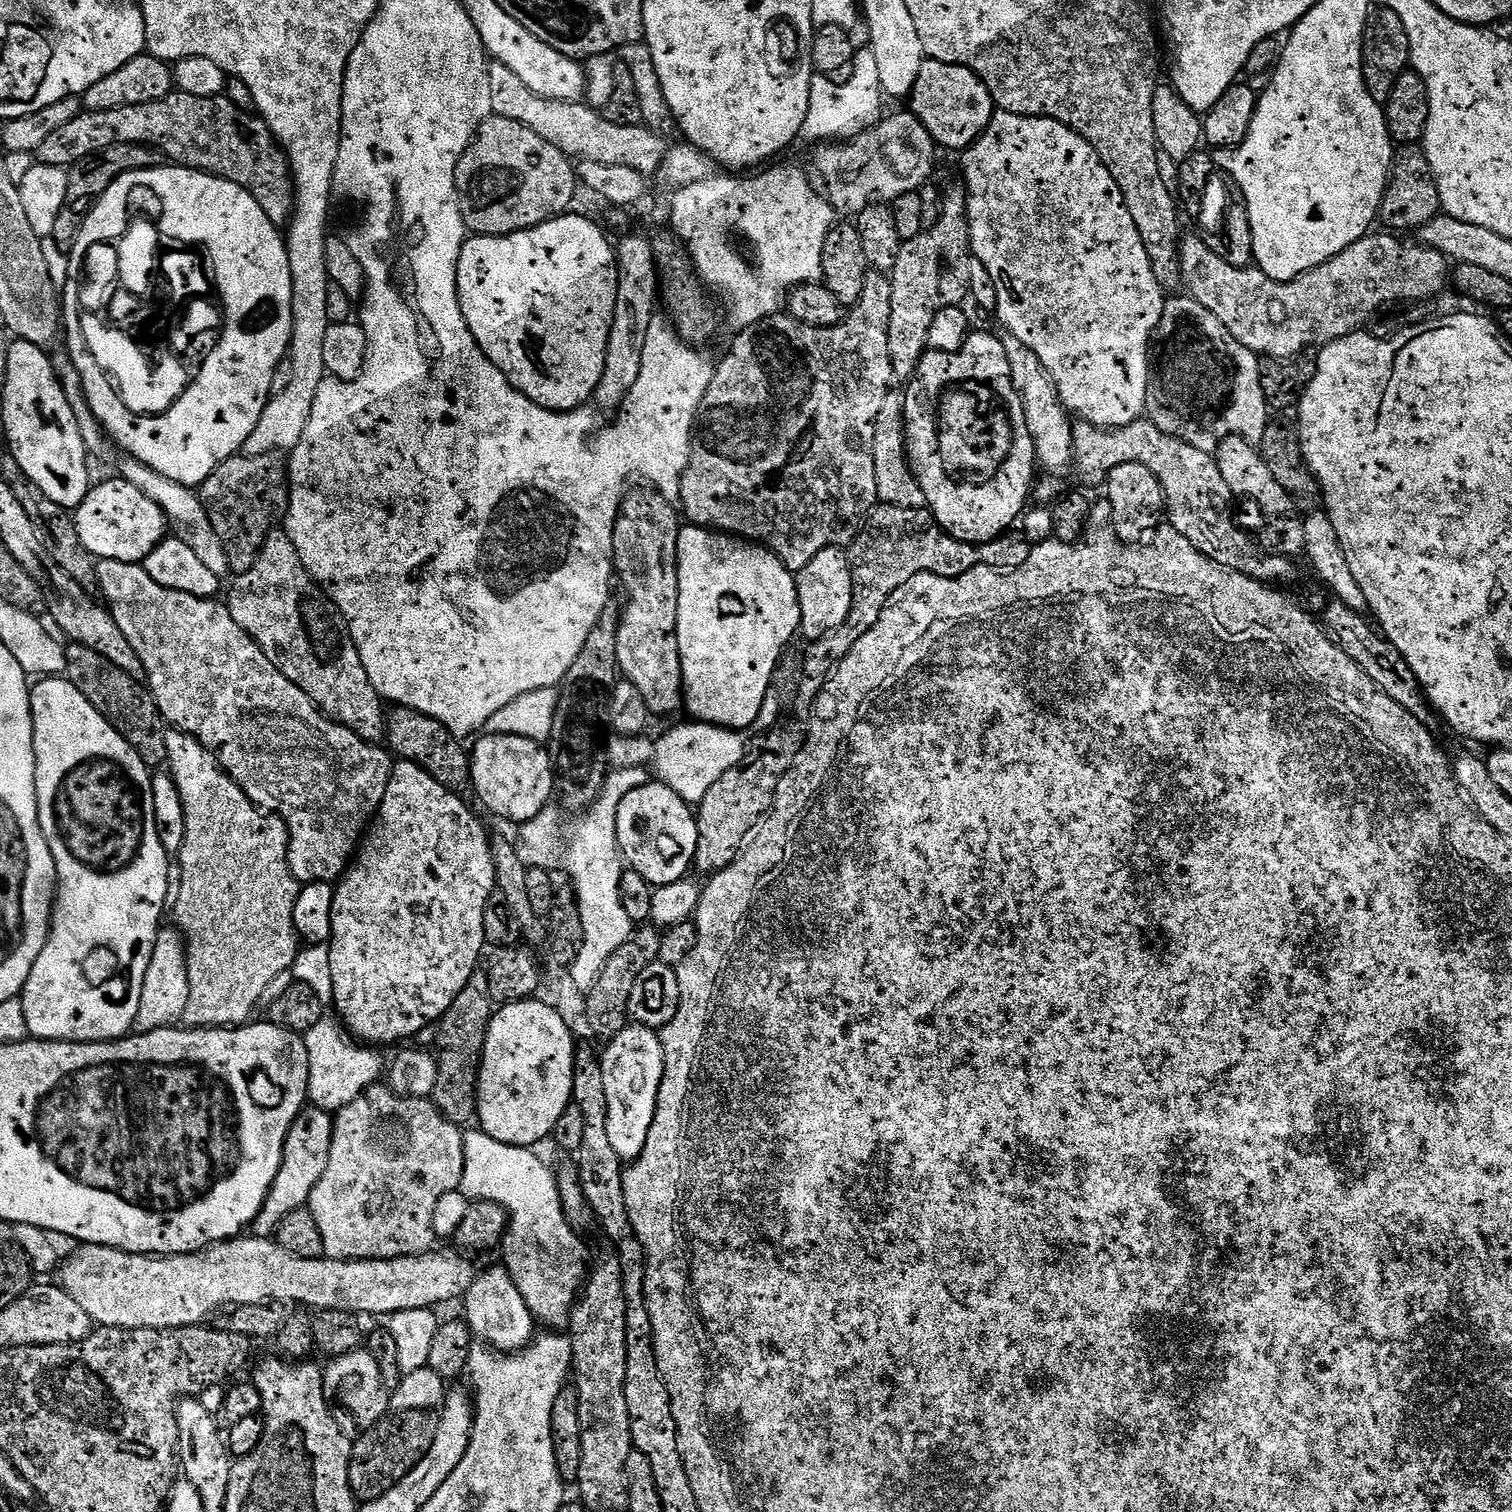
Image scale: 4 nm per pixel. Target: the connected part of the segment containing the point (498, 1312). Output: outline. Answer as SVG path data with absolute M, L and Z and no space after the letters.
M497 1266L488 1268L485 1272L483 1269L468 1293L462 1297L463 1304L463 1319L477 1341L505 1354L515 1354L532 1343L538 1324L526 1306L522 1294L518 1294L518 1286L514 1286L514 1278L510 1278L507 1268Z

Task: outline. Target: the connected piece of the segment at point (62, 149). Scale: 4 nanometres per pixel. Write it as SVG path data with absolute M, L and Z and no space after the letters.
M173 90L170 95L158 102L142 102L138 106L118 106L114 110L93 112L82 110L78 118L74 118L74 122L66 122L66 126L54 130L54 134L46 137L42 146L38 146L34 160L37 164L58 166L67 170L82 158L119 144L145 144L147 148L159 150L173 165L192 168L195 172L205 172L208 176L217 176L234 182L255 198L272 224L284 226L291 221L296 190L292 186L292 167L288 164L287 154L268 129L265 120L252 112L238 110L238 106L234 106L234 102L230 102L227 95L198 98L194 94Z

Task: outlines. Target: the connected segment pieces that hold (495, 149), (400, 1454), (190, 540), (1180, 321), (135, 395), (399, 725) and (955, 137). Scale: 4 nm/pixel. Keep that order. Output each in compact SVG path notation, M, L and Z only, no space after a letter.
M495 114L482 122L456 167L456 193L464 227L477 236L509 236L565 215L571 209L568 207L576 196L576 188L578 172L566 153L558 150L558 146L550 146L546 138L538 138L538 134L522 126L522 122L510 122L510 118Z
M422 1410L392 1412L384 1419L379 1420L373 1428L361 1431L359 1434L360 1437L355 1437L352 1457L350 1458L352 1495L360 1502L377 1500L379 1496L386 1494L386 1490L390 1490L390 1486L402 1482L402 1478L406 1478L406 1474L410 1474L410 1470L414 1470L414 1466L418 1466L418 1462L422 1462L422 1458L426 1458L430 1445L434 1442L434 1434L438 1434L438 1416L432 1410L426 1412Z
M131 458L119 461L118 472L122 479L138 486L138 490L142 490L142 494L146 494L146 498L150 498L158 507L164 509L167 527L175 539L186 542L186 546L190 546L190 550L194 550L194 554L198 554L198 559L209 570L214 570L216 576L224 578L227 577L226 574L229 575L226 550L222 550L222 542L219 540L218 534L214 534L214 526L210 526L210 518L206 514L204 503L193 489L182 486L170 478L162 478L162 474L150 470L142 462Z
M1187 294L1165 299L1162 318L1152 332L1150 345L1150 367L1148 370L1148 389L1144 411L1162 434L1176 436L1182 442L1203 452L1215 453L1220 442L1231 436L1240 436L1246 442L1260 445L1262 434L1270 423L1270 409L1262 394L1260 377L1261 357L1246 350L1206 306L1193 300Z
M88 312L82 316L76 316L78 322L82 322L82 334L89 349L89 355L94 355L94 360L100 364L100 376L104 376L104 384L112 388L112 396L120 400L120 408L128 412L128 416L133 419L150 419L151 421L164 420L168 412L172 412L181 404L190 386L195 385L198 378L186 376L182 368L176 362L164 362L158 372L148 372L148 366L142 358L142 352L129 350L129 352L116 352L116 342L118 342L118 332L108 332L100 326L100 322L92 320Z
M399 706L393 707L386 716L386 744L399 759L409 760L418 766L422 766L422 770L426 770L426 774L430 774L430 778L434 778L442 786L449 788L450 791L464 794L464 791L467 793L471 789L472 758L469 749L467 747L463 748L460 745L463 743L457 736L450 734L450 730L446 730L446 726L442 726L442 722L438 722L418 710L410 710Z
M925 59L918 71L910 102L912 115L917 116L926 130L930 130L941 149L971 148L977 138L988 129L994 111L990 90L986 90L984 83L969 68L930 59Z

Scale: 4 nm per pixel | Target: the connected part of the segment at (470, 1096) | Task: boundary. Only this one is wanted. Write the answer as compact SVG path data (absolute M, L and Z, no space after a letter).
M477 970L470 982L462 986L462 994L450 1002L450 1010L440 1017L435 1029L434 1055L438 1062L438 1086L434 1086L430 1099L447 1120L461 1126L468 1126L471 1120L473 1123L477 1119L476 1084L480 1080L480 1060L484 1057L486 1034L493 1011L488 973Z

